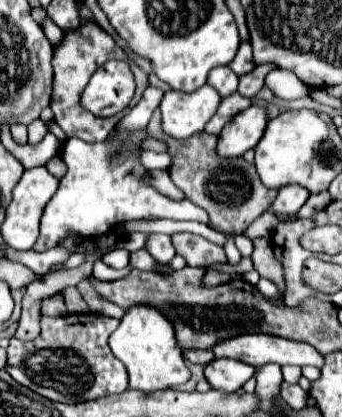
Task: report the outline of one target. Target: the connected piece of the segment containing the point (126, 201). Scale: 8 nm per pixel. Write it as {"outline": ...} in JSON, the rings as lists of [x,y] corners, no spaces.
{"outline":[[[145,130],[133,134],[119,134],[115,132],[111,138],[99,144],[89,144],[77,138],[69,138],[64,143],[61,157],[67,164],[67,174],[60,180],[54,196],[47,203],[41,221],[40,235],[33,250],[43,252],[67,236],[103,236],[109,234],[115,226],[127,220],[139,218],[171,218],[171,220],[197,220],[209,224],[207,212],[199,206],[191,204],[189,200],[175,202],[155,188],[143,184],[141,176],[145,168],[137,162],[139,142],[147,138]]]}

